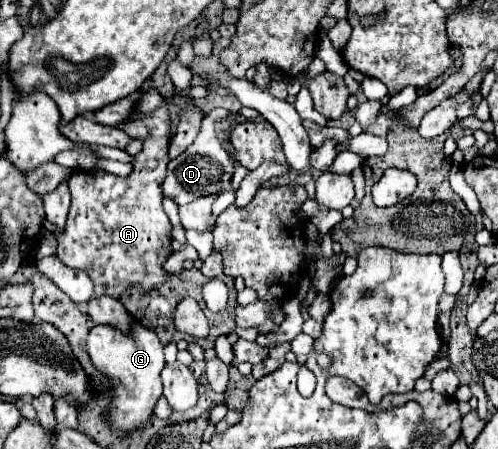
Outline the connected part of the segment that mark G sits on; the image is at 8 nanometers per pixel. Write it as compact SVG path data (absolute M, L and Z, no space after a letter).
M133 321L131 331L123 333L111 325L95 325L89 331L87 349L91 361L99 371L103 371L115 385L111 385L111 395L115 397L109 409L109 425L119 431L141 429L145 421L153 415L153 407L161 397L161 369L165 365L163 359L163 343L157 333L149 327Z

